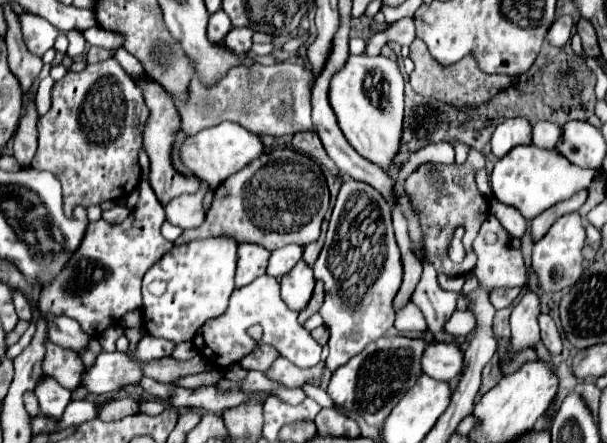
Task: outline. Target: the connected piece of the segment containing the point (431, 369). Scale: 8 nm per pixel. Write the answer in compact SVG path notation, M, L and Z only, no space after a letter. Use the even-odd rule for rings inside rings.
M430 343L422 357L422 371L434 379L450 381L462 373L464 353L454 343Z

